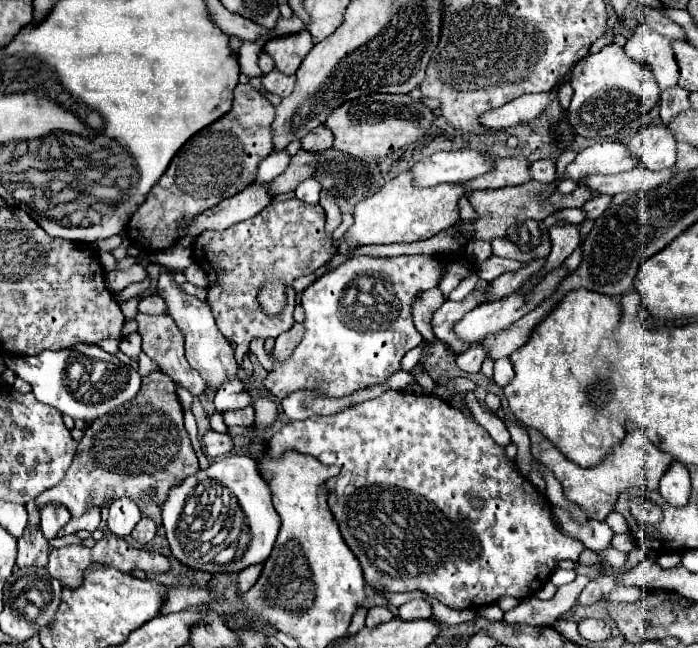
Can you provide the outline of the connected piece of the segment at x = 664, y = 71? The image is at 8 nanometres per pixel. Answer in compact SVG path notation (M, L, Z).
M640 23L634 35L626 41L624 51L636 63L650 69L660 91L678 85L678 65L668 39L652 31L646 23Z

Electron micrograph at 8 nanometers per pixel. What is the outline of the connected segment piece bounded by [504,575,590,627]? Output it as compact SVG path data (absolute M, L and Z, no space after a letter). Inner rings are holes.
M578 575L566 587L560 587L556 597L550 601L540 601L536 595L532 599L522 599L518 607L504 613L504 621L508 623L528 623L528 625L554 625L566 611L572 609L576 601L576 593L584 589L590 582L586 575Z

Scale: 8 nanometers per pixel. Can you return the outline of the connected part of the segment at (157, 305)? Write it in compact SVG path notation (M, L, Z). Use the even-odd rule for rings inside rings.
M150 295L150 297L140 299L138 311L148 313L148 315L166 315L168 307L166 307L166 301L160 295Z

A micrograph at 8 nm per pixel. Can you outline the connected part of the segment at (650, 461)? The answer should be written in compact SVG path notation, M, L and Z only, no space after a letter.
M530 429L530 441L532 441L534 459L538 459L542 465L546 465L554 473L554 477L562 483L564 495L570 501L574 501L576 505L580 505L588 513L590 519L598 519L598 521L604 521L606 515L614 509L614 503L618 501L618 495L632 489L632 487L644 485L644 487L648 487L652 491L658 491L658 483L660 483L662 475L676 461L670 453L664 453L664 451L656 449L656 445L652 445L644 437L644 433L640 433L638 429L628 433L626 439L618 445L618 449L614 449L600 465L596 465L592 469L576 467L548 439L544 439L534 429Z

